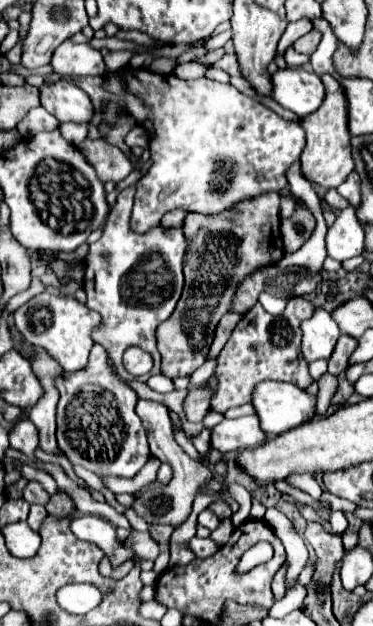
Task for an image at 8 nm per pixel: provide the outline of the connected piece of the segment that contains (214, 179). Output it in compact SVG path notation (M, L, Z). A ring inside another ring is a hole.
M125 70L119 72L125 82L123 94L113 96L103 90L105 76L95 78L77 78L77 86L81 86L93 100L95 116L93 124L99 126L101 120L115 122L121 110L127 110L147 132L149 132L149 148L153 166L151 170L137 182L135 206L131 216L131 228L135 232L147 232L151 226L157 226L165 212L173 208L185 208L187 212L203 212L203 214L219 214L229 210L243 198L253 198L269 190L287 188L285 170L299 160L305 148L305 132L299 122L289 122L277 116L273 110L263 106L261 102L241 94L231 84L219 84L207 78L201 80L179 80L175 76L161 76L151 70ZM109 100L107 110L101 110L101 102Z

